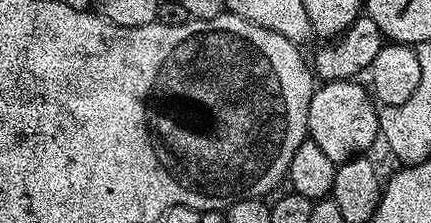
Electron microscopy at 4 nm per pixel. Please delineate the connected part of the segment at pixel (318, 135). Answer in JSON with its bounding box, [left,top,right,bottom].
[308,81,380,164]

